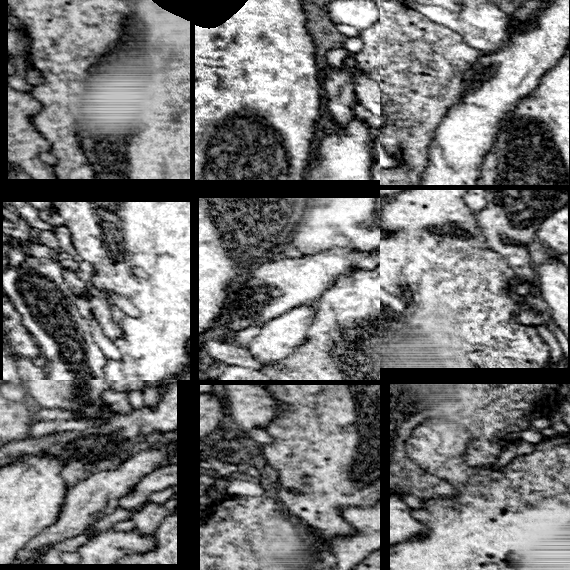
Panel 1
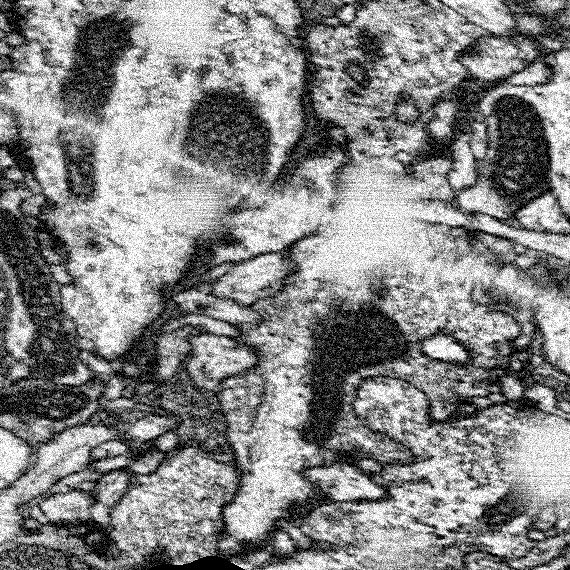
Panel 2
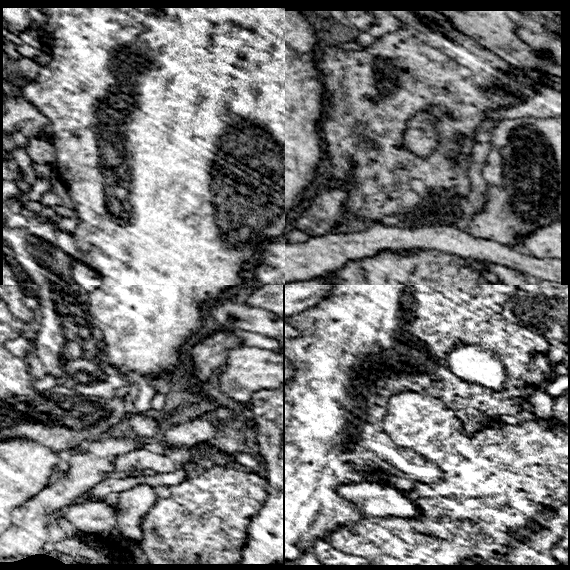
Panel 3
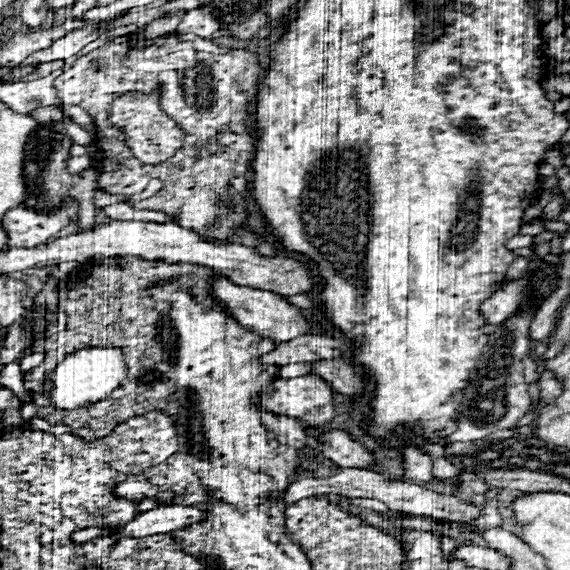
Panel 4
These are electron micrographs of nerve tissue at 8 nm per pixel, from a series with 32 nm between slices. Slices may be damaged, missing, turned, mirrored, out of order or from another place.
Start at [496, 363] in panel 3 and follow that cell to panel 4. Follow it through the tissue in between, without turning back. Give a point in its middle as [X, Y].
[88, 376]

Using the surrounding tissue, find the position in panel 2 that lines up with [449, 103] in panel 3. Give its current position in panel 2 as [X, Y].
[434, 74]

